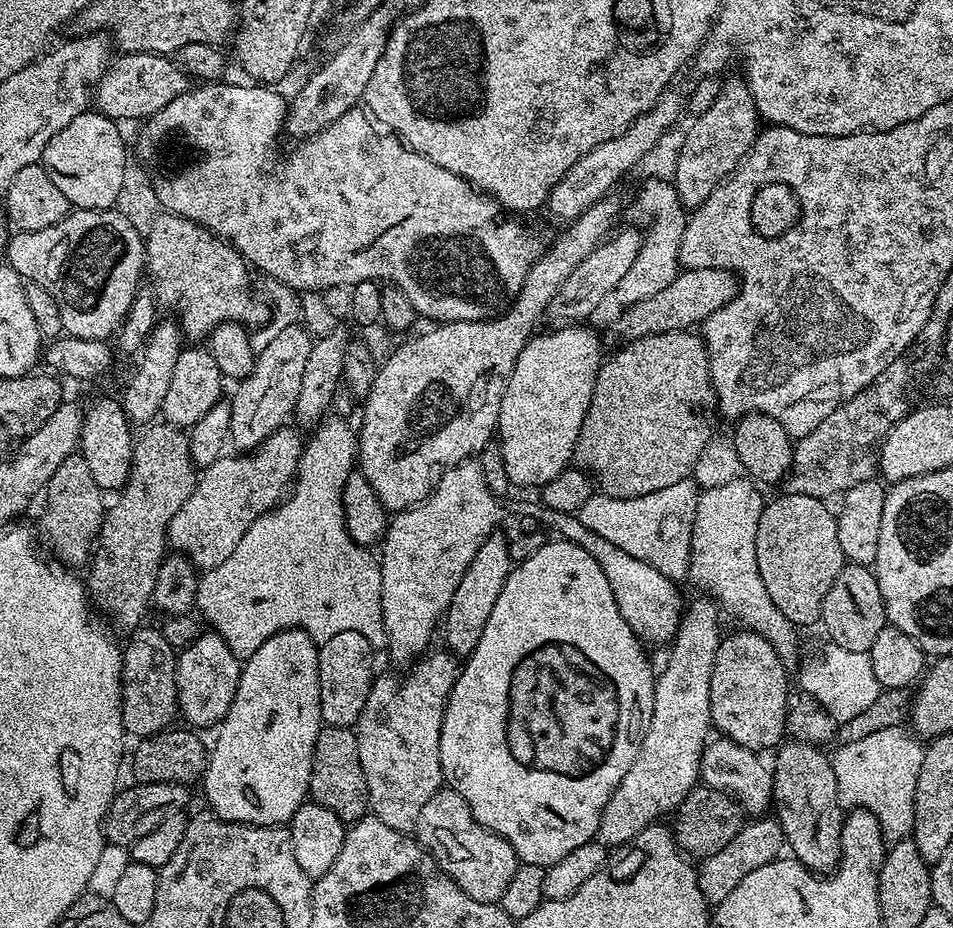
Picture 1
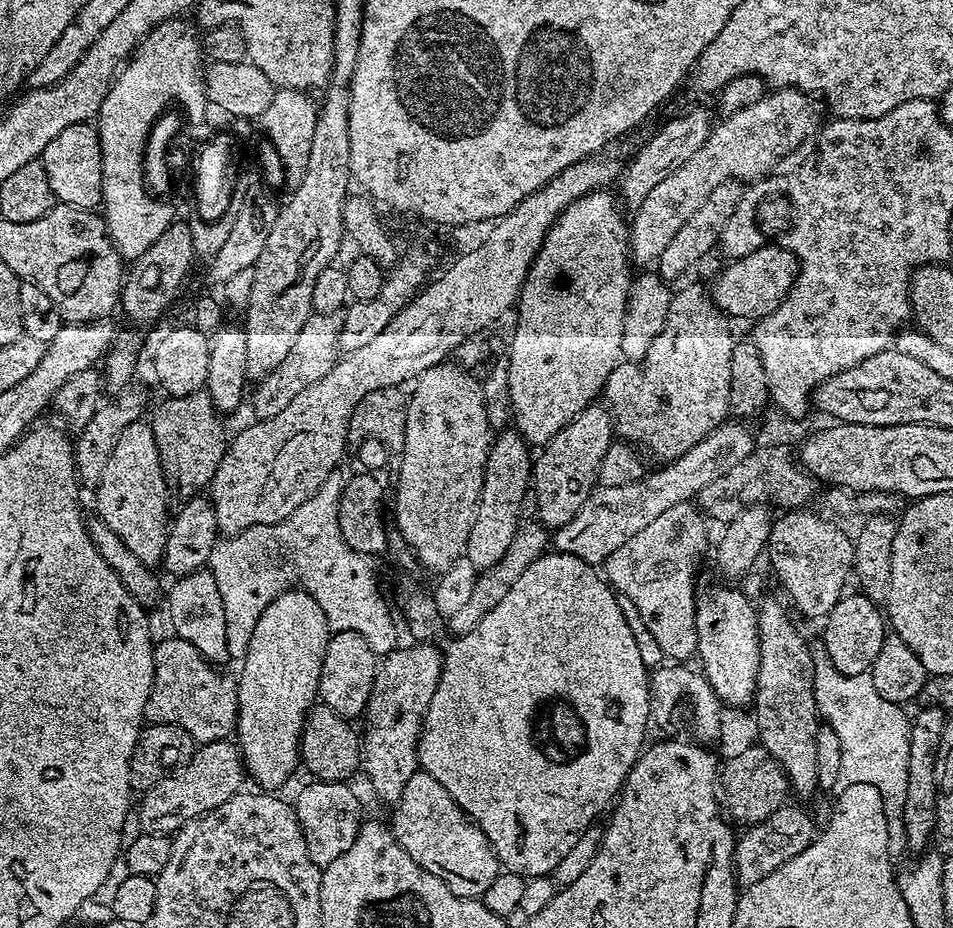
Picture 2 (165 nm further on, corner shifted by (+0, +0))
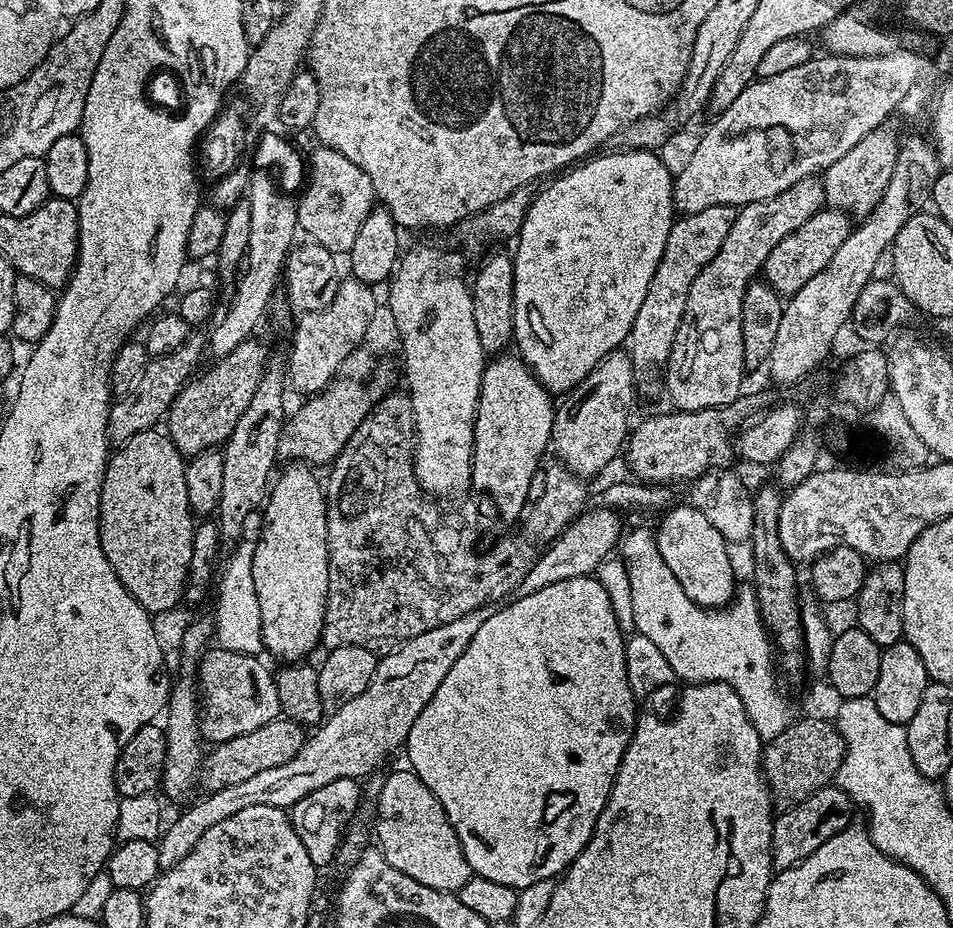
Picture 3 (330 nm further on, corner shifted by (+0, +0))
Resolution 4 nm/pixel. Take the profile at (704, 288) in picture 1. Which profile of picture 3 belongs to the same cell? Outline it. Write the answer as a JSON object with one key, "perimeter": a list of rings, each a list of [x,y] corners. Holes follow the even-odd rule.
{"perimeter":[[[825,207],[815,212],[809,220],[802,222],[802,226],[798,226],[798,230],[794,230],[794,234],[786,234],[786,238],[782,238],[782,242],[778,242],[774,250],[770,250],[770,258],[766,258],[762,269],[763,279],[781,297],[795,295],[810,278],[825,270],[830,258],[837,253],[842,242],[846,241],[853,227],[853,221],[836,208]]]}

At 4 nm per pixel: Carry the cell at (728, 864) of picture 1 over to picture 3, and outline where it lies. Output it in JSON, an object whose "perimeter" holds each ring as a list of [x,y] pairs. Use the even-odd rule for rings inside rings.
{"perimeter":[[[835,786],[819,788],[810,798],[798,802],[798,806],[783,809],[772,822],[772,867],[779,870],[789,868],[814,854],[822,842],[830,842],[834,834],[846,830],[853,823],[852,799]]]}

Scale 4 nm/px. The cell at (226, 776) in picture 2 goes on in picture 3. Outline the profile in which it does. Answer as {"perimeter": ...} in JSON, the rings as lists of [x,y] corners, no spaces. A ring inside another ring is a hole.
{"perimeter":[[[287,718],[266,722],[266,726],[250,734],[242,734],[238,738],[230,738],[215,745],[204,757],[199,783],[204,783],[205,793],[217,792],[226,786],[238,786],[238,782],[246,782],[246,778],[262,770],[270,770],[272,766],[282,766],[284,762],[290,762],[290,758],[294,758],[294,754],[302,750],[305,739],[306,728],[303,724]]]}

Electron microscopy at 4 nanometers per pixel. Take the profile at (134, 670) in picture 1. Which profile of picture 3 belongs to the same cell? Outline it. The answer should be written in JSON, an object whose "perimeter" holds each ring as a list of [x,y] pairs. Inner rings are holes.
{"perimeter":[[[219,646],[209,647],[200,659],[198,669],[198,704],[200,710],[200,731],[205,741],[213,745],[226,742],[230,738],[238,738],[242,734],[250,734],[266,722],[277,719],[281,715],[280,699],[276,689],[276,678],[273,669],[263,664],[260,656],[234,654]]]}

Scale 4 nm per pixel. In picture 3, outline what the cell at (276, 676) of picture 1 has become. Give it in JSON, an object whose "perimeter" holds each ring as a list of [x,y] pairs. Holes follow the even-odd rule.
{"perimeter":[[[292,462],[287,467],[280,477],[275,477],[263,505],[264,525],[260,528],[260,537],[254,540],[252,565],[254,594],[258,594],[258,610],[262,610],[264,652],[279,662],[300,662],[308,658],[316,644],[318,648],[324,629],[324,611],[328,601],[328,501],[325,485],[316,481],[316,476],[312,473],[315,471],[309,465]]]}

